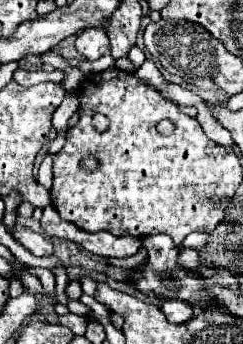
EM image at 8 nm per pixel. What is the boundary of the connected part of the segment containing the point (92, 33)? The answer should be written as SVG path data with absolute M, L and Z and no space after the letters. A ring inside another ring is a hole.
M85 28L81 34L77 34L75 48L87 60L97 60L97 58L109 54L109 38L103 28Z

